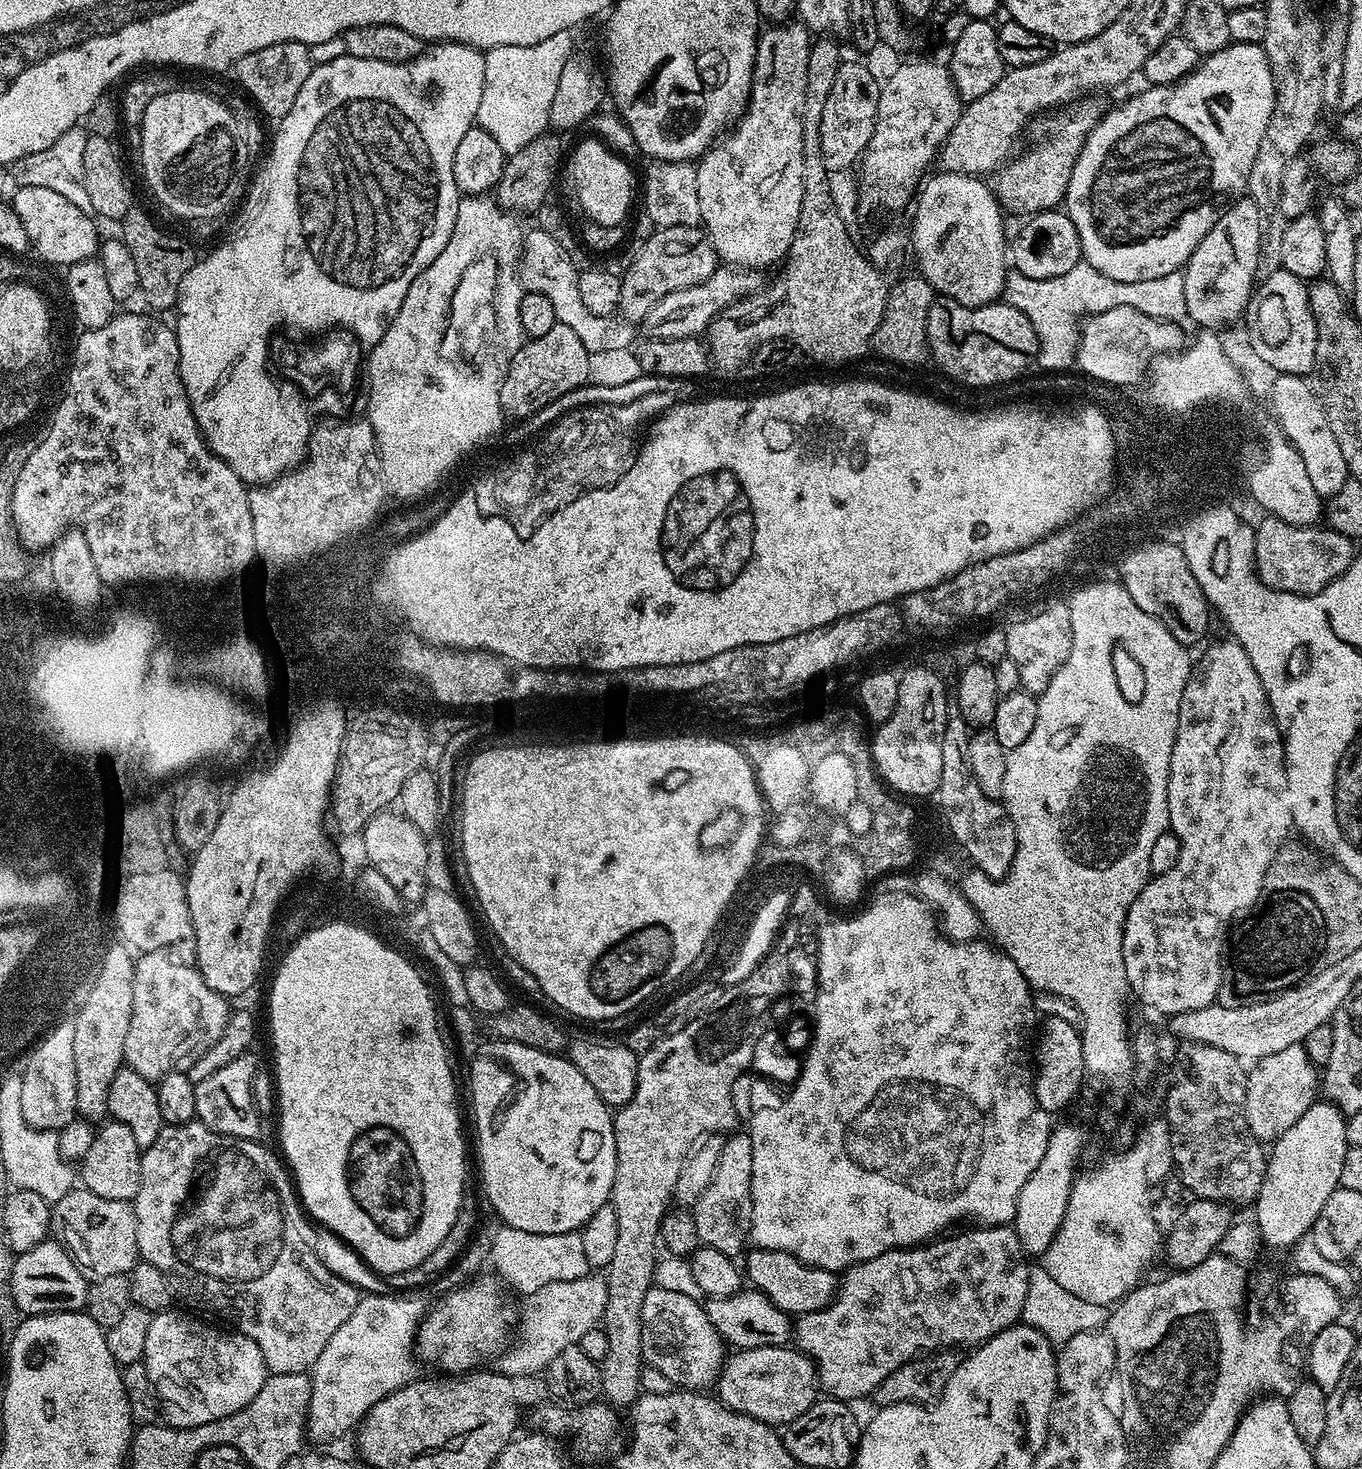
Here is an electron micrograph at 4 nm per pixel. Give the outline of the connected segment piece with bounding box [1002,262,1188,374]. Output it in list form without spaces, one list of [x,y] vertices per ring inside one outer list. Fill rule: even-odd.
[[[1083,262],[1066,274],[1058,274],[1058,278],[1035,280],[1026,278],[1021,272],[1009,271],[1002,300],[1028,319],[1040,343],[1040,353],[1034,356],[1035,363],[1037,360],[1048,374],[1067,373],[1077,363],[1082,321],[1089,316],[1118,306],[1130,306],[1142,310],[1142,314],[1150,314],[1150,318],[1173,322],[1183,321],[1188,314],[1183,271],[1162,274],[1162,278],[1150,278],[1146,282],[1118,282]]]

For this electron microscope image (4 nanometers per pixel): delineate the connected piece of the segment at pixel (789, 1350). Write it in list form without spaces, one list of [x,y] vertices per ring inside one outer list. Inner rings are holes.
[[[792,1346],[746,1348],[733,1351],[725,1359],[718,1377],[719,1388],[718,1400],[725,1408],[753,1416],[763,1424],[787,1426],[794,1416],[800,1416],[811,1404],[816,1403],[818,1399],[818,1369],[803,1352]]]

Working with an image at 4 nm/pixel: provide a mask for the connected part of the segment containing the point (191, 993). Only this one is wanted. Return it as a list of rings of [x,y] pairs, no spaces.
[[[164,952],[141,953],[135,961],[134,1006],[131,1010],[130,1029],[124,1043],[124,1058],[127,1067],[133,1068],[147,1080],[159,1082],[171,1072],[188,1072],[201,1054],[225,1032],[231,1016],[227,997],[206,986],[199,969],[173,962]]]

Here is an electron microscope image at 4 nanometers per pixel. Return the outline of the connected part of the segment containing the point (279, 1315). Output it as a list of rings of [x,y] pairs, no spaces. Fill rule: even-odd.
[[[199,1122],[161,1128],[158,1138],[143,1149],[140,1158],[140,1189],[134,1201],[136,1251],[141,1261],[165,1270],[173,1268],[185,1276],[178,1290],[198,1292],[198,1306],[200,1290],[202,1302],[208,1302],[218,1288],[224,1288],[230,1300],[228,1316],[232,1306],[248,1310],[239,1331],[262,1350],[267,1371],[295,1376],[311,1369],[334,1330],[354,1314],[358,1289],[335,1276],[318,1258],[312,1241],[313,1225],[302,1211],[285,1165],[280,1164],[268,1157],[260,1142],[224,1136]],[[210,1226],[218,1226],[218,1240],[210,1236]]]

